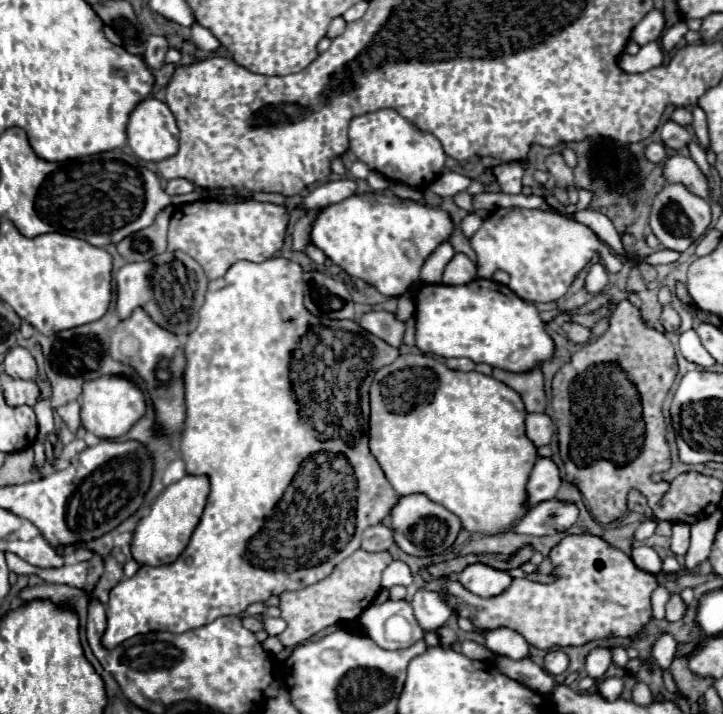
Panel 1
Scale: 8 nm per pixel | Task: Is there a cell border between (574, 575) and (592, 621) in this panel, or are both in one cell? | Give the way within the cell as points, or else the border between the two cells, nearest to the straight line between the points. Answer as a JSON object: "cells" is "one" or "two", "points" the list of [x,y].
{"cells":"one","points":[[596,608]]}

